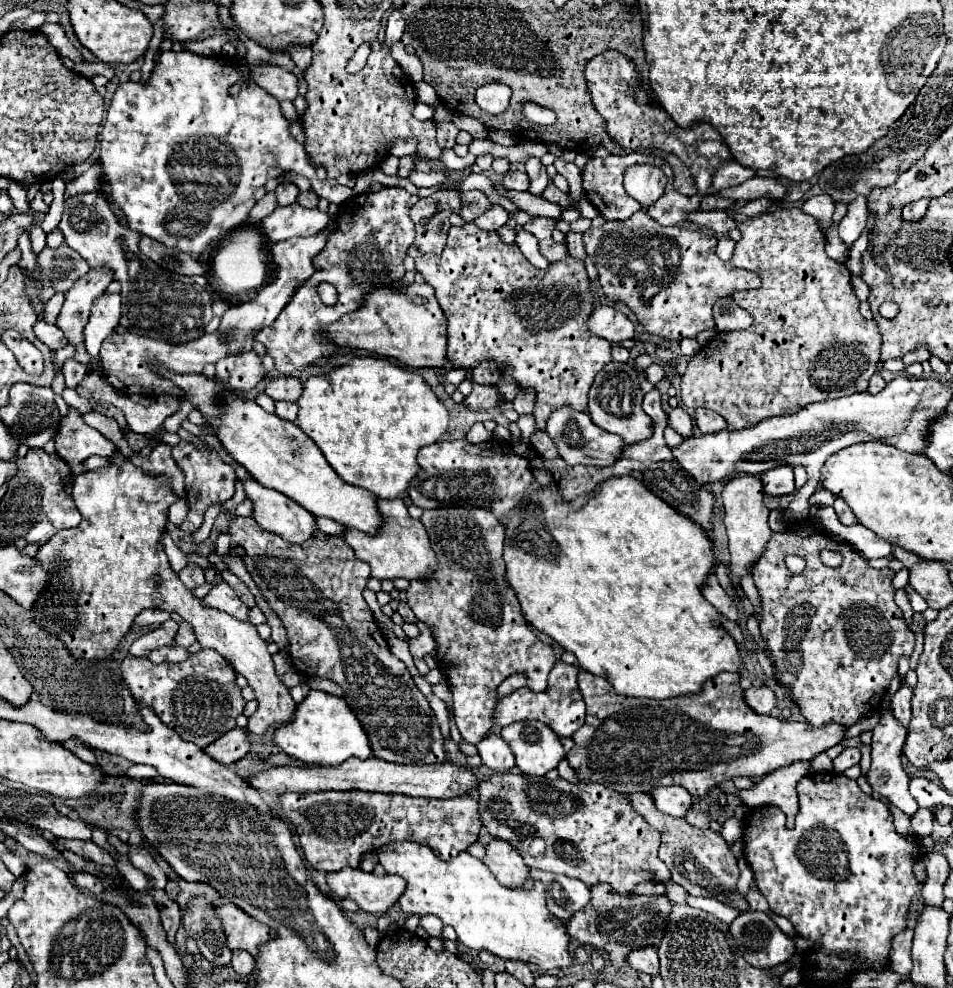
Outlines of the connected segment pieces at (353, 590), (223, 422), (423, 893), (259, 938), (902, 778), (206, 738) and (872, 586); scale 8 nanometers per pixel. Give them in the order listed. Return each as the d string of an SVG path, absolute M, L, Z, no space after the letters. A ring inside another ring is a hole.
M235 517L229 525L231 545L241 545L245 549L245 565L261 589L269 607L279 615L289 637L289 653L293 665L307 677L331 679L345 689L347 705L353 709L361 727L365 729L371 751L375 757L391 763L443 763L445 747L439 733L439 723L431 709L423 709L419 703L427 703L413 683L403 661L399 661L391 651L373 619L371 609L363 599L363 589L369 579L369 565L355 557L355 551L339 537L331 541L311 539L305 545L291 545L279 535L269 533L257 525L253 517Z
M157 367L157 371L175 381L177 387L189 393L189 399L197 405L203 417L217 429L217 437L227 449L227 453L241 463L263 487L275 489L313 515L333 519L349 529L359 529L365 533L377 533L383 525L383 517L377 507L377 497L363 487L347 485L329 463L323 459L319 447L291 421L277 417L275 413L263 411L255 401L245 401L241 397L229 395L223 409L217 409L213 399L219 395L221 385L205 379L205 375L177 375Z
M393 841L385 847L377 849L379 865L389 875L399 875L405 879L407 889L403 891L401 899L397 899L397 907L407 915L437 915L443 925L451 925L457 931L457 939L475 951L489 951L503 959L511 961L531 961L545 971L551 969L565 969L571 965L571 957L567 953L569 935L557 917L553 917L545 907L545 893L535 893L535 889L509 889L503 887L495 875L485 867L483 861L475 859L469 853L461 853L455 859L443 861L435 855L435 851L425 843L413 841Z
M225 903L215 909L215 913L223 921L223 929L227 935L227 945L231 949L245 949L253 957L257 957L257 951L261 943L267 943L269 939L277 937L277 933L263 923L257 923L257 919L249 919L235 903Z
M887 709L885 715L881 717L881 723L873 729L873 743L871 743L873 761L871 761L871 769L867 771L867 781L873 787L873 791L879 791L885 799L889 799L889 803L899 807L903 813L913 815L919 809L919 805L909 793L909 775L905 773L901 763L901 747L905 745L905 735L907 735L907 729L899 725L891 715L891 711Z
M201 649L177 665L155 665L147 657L127 655L121 663L121 671L135 703L151 707L167 727L179 733L181 739L195 743L201 749L231 731L235 727L235 717L241 715L245 707L241 689L235 683L233 667L229 667L229 663L213 649Z
M807 521L787 525L785 531L773 533L765 555L753 567L753 581L759 589L763 603L759 627L761 635L767 639L767 647L775 657L779 681L793 691L801 715L813 727L823 727L827 723L841 723L845 727L851 727L861 717L869 717L881 709L881 697L887 693L893 677L897 675L899 659L909 659L913 653L915 635L907 627L903 611L893 601L893 569L873 569L869 561L863 559L861 553L849 543L835 541L829 533L815 525L811 525L811 535L799 535L797 529L801 527L807 527ZM821 549L841 551L843 565L839 569L823 565L819 559ZM787 555L803 557L807 561L807 571L803 575L791 575L785 567Z

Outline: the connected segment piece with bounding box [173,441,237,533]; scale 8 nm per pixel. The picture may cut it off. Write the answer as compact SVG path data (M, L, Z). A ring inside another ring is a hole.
M181 441L177 447L173 447L173 459L185 473L185 491L187 491L187 503L189 503L189 513L187 513L185 521L181 523L181 529L193 533L201 527L203 513L207 511L207 507L211 503L217 503L217 501L223 503L233 497L237 475L235 475L233 467L223 463L215 451L211 451L211 449L199 451L197 447L193 447L191 443L185 443L185 441Z

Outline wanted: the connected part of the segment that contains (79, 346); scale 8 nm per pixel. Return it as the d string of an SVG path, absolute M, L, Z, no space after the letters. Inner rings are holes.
M91 269L85 277L77 279L75 287L65 295L63 309L57 317L57 327L65 333L69 343L75 347L75 361L83 363L91 371L93 357L85 351L85 323L89 321L91 307L97 299L97 295L105 293L109 283L113 281L113 275L109 269Z

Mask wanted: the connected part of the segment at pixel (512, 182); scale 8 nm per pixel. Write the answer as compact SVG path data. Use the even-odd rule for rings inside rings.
M509 171L509 173L505 173L503 187L515 189L515 191L527 191L529 189L529 179L523 171Z

